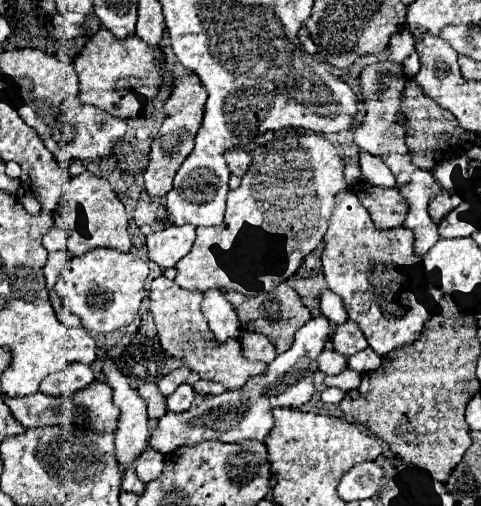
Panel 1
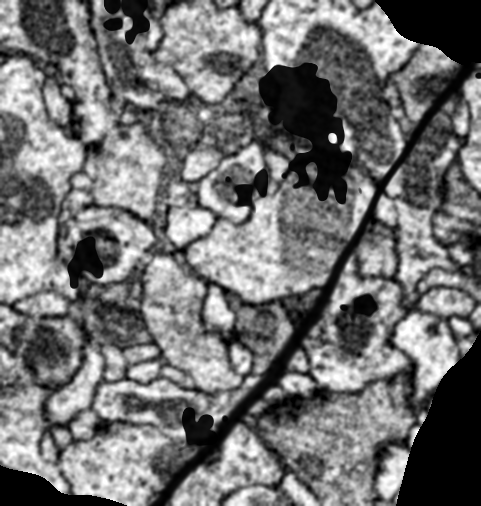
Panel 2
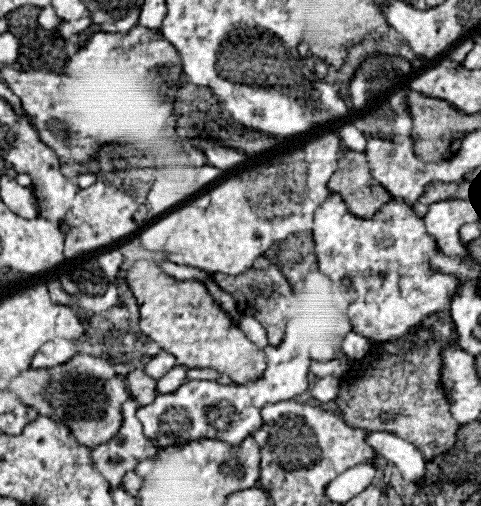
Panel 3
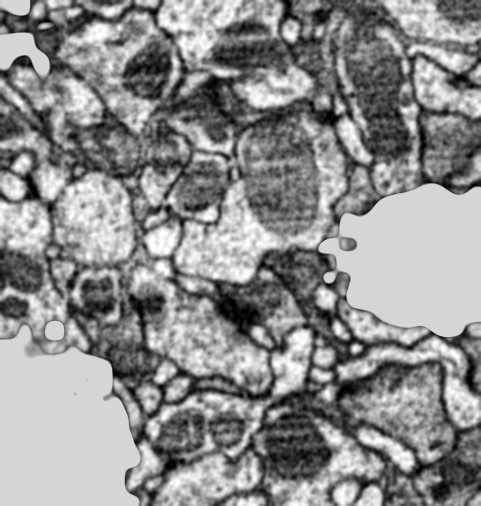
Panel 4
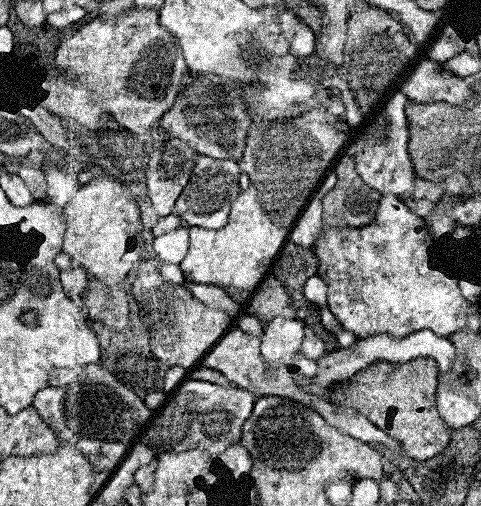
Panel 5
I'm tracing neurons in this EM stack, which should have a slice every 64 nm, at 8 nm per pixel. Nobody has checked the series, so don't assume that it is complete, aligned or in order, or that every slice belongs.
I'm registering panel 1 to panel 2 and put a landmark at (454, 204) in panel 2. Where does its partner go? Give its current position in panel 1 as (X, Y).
(426, 129)

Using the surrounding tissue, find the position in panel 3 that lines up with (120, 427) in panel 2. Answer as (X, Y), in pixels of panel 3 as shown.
(176, 445)

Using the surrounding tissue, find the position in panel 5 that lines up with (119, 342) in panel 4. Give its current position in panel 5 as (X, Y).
(129, 350)

